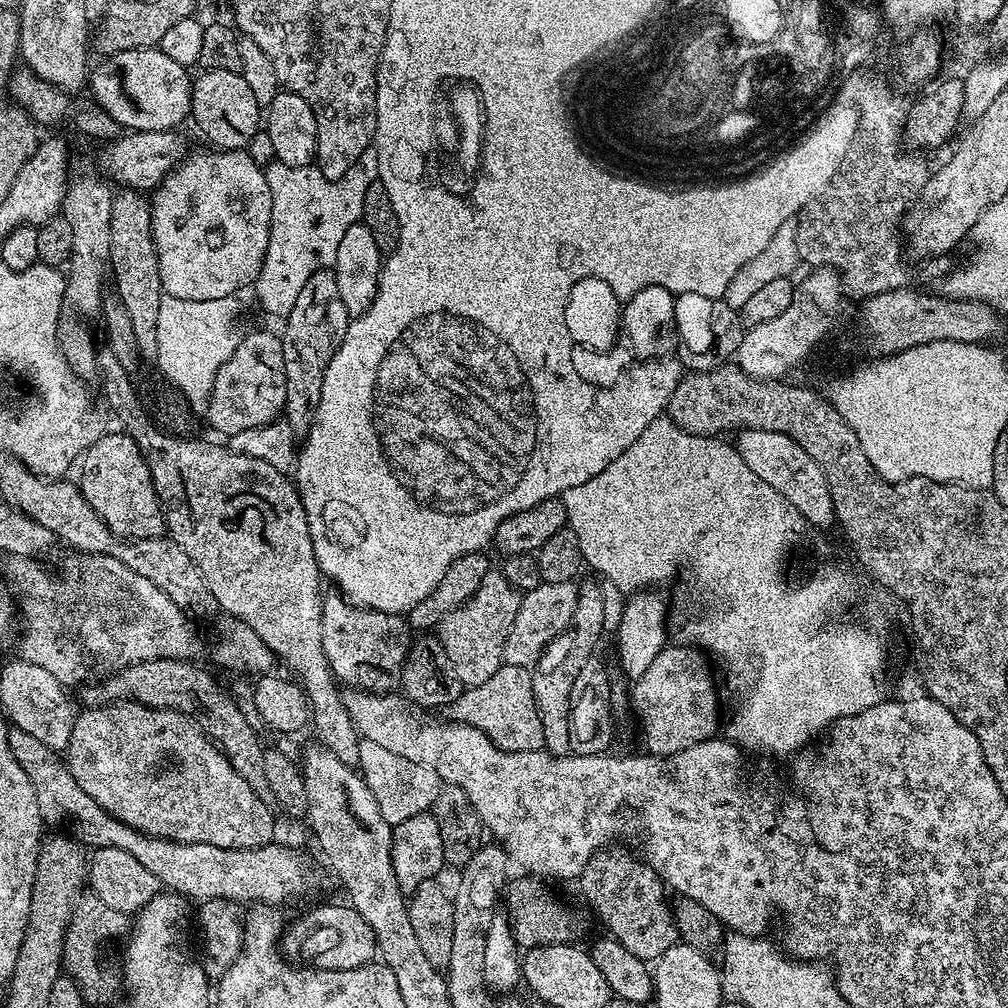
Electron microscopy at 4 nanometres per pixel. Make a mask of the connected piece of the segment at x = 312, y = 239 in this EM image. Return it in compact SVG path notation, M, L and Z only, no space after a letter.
M375 147L367 148L358 158L358 162L341 180L327 180L319 168L315 166L286 166L275 159L264 168L264 177L270 186L272 199L272 225L270 226L270 242L266 246L266 258L262 262L260 277L256 279L254 291L256 300L272 316L287 318L290 310L294 310L294 302L302 286L318 270L331 269L338 258L338 246L350 226L361 223L362 202L366 199L366 190L378 179L378 158Z

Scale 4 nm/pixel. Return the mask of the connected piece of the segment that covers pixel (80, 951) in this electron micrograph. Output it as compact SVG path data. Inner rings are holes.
M95 894L81 895L78 907L68 927L68 939L64 941L63 967L67 975L80 985L85 1001L96 1004L104 996L104 964L112 960L108 951L116 944L120 935L129 931L130 920L125 913L106 906Z

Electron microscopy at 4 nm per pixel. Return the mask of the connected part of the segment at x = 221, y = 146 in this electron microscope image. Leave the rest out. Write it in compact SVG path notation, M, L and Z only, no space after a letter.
M209 68L201 71L192 81L192 110L191 119L196 119L200 132L209 140L211 147L216 150L244 150L256 132L262 128L262 105L254 98L250 86L246 86L246 78L238 72L230 70L214 70Z

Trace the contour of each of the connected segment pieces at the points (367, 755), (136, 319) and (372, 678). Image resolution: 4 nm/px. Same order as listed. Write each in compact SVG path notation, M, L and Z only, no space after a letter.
M361 739L358 746L358 771L366 786L370 786L370 794L374 794L378 810L382 810L382 818L393 826L406 822L406 818L414 818L414 814L429 811L442 787L440 775L430 766L418 760L402 758L378 746L378 742L365 739Z
M120 190L113 195L110 214L110 272L115 276L114 290L122 298L127 313L130 314L131 325L134 326L136 342L141 357L146 361L155 361L160 354L160 339L158 338L158 322L164 301L162 274L158 270L158 254L152 237L152 206L147 195L136 190Z
M325 595L322 606L322 650L341 685L352 690L375 690L388 694L397 687L400 669L414 639L407 623L396 625L391 615L372 608L358 608L343 595Z

